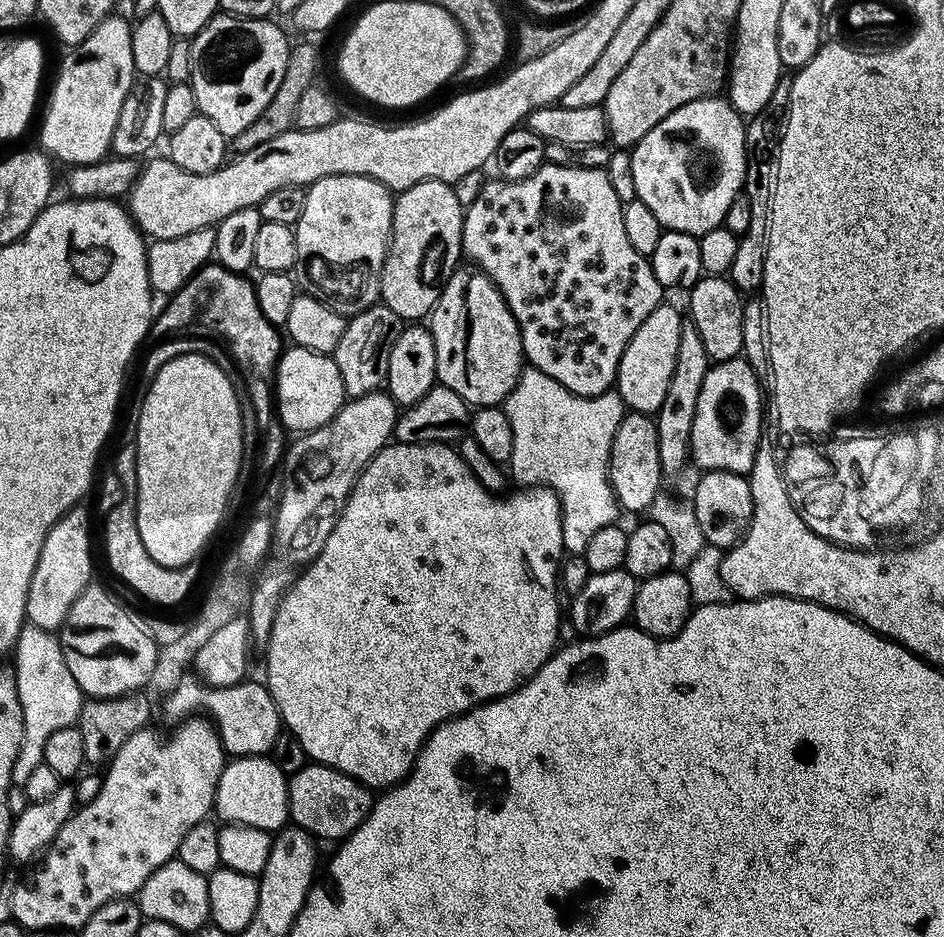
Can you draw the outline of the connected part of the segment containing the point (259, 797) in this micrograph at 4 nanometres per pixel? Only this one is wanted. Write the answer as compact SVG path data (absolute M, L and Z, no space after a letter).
M267 755L241 756L232 758L224 765L224 772L216 787L215 811L220 811L221 821L234 824L249 824L255 828L264 828L270 833L285 827L289 823L288 814L289 777Z

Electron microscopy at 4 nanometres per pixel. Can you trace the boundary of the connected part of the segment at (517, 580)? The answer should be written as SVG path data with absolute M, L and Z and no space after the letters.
M396 442L385 445L385 448L365 465L356 480L356 484L352 488L352 492L348 495L344 508L335 517L336 525L329 530L328 537L325 538L324 545L320 548L320 553L313 558L312 565L301 576L299 573L293 579L291 588L280 599L276 616L272 620L272 633L268 639L268 647L266 649L266 655L268 655L268 680L266 679L266 687L272 693L276 708L280 711L281 721L286 725L287 731L293 732L305 744L304 752L307 754L309 761L324 764L328 768L336 768L347 776L352 776L356 780L359 780L361 784L367 786L369 789L391 789L393 786L399 785L411 773L422 751L422 745L431 736L433 728L443 724L446 720L451 720L465 712L471 712L473 708L487 701L508 695L509 692L518 688L521 684L531 680L536 675L537 670L552 657L553 651L557 647L556 639L560 636L560 604L556 601L556 592L558 593L560 563L565 555L564 527L561 522L560 499L552 488L547 488L544 485L528 486L516 491L518 492L510 496L501 496L487 491L478 482L465 460L461 458L459 451L451 445L401 444Z

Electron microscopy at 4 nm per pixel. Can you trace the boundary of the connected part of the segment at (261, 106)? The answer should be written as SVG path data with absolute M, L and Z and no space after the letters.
M217 14L209 20L207 26L191 37L192 41L192 78L191 86L196 95L196 107L199 115L210 118L226 138L240 136L252 123L263 117L270 98L282 83L282 74L286 74L286 62L290 43L284 32L268 18Z

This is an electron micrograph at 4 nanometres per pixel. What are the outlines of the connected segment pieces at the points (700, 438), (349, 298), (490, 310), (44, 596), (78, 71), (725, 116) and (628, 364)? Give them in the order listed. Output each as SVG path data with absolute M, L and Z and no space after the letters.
M743 358L721 360L709 367L702 382L702 394L698 394L698 410L694 414L690 460L704 472L752 471L758 453L761 451L760 431L764 428L764 400L760 397L760 384L756 381L757 369Z
M342 174L341 176L327 176L321 180L315 180L313 184L306 188L306 206L302 206L302 218L298 218L295 224L296 245L298 246L298 257L304 260L321 260L325 264L324 272L316 276L316 284L325 292L327 299L339 311L343 312L345 317L351 318L358 312L366 312L380 300L380 272L384 269L384 258L388 254L388 242L392 239L392 205L394 203L393 193L382 182L378 182L369 176L351 176Z
M457 267L448 278L438 302L430 313L430 331L436 347L436 379L445 384L454 394L458 394L470 406L492 408L503 405L520 381L520 374L525 367L524 347L520 344L520 328L512 320L512 311L504 301L504 295L496 289L491 278L475 267Z
M69 512L47 532L34 574L31 576L30 590L27 592L27 621L46 631L54 632L62 628L70 606L77 600L78 594L92 582L91 576L92 554L88 518L84 514Z
M110 14L102 22L98 22L98 26L87 36L82 43L75 45L71 49L72 52L64 61L60 64L60 73L56 76L56 85L52 88L52 97L48 100L48 113L44 116L44 125L40 128L40 144L39 147L43 149L45 153L53 161L59 162L61 160L64 166L75 166L78 164L97 164L98 161L105 159L109 155L108 147L112 144L112 135L116 132L116 127L119 126L120 120L122 124L122 117L126 112L126 105L129 103L130 97L128 97L128 91L132 88L132 76L137 75L136 66L134 64L133 47L131 46L132 29L131 23L127 24L122 17L116 16L117 14Z
M720 94L703 96L701 100L678 106L658 126L654 126L630 149L629 170L633 174L636 199L650 206L661 229L670 232L687 232L694 237L705 236L710 230L721 227L726 210L744 191L744 175L748 169L748 133L746 120L728 98Z
M661 302L648 315L646 322L638 326L634 338L630 338L620 359L620 369L614 388L631 411L633 408L636 412L655 414L662 406L662 398L668 393L668 383L674 374L681 327L679 310L671 308L668 302Z

